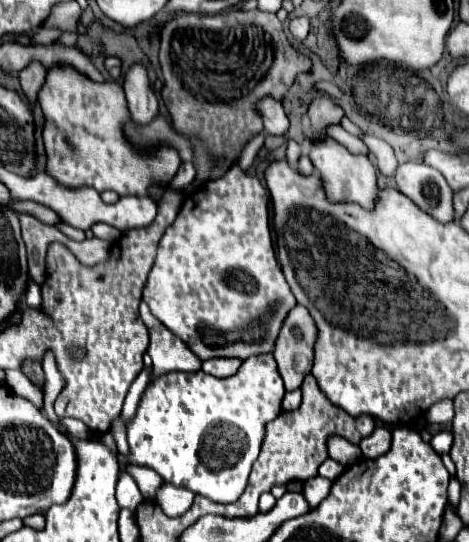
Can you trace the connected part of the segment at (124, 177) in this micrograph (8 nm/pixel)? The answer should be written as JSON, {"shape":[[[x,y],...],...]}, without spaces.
{"shape":[[[54,66],[46,74],[38,102],[44,112],[42,140],[48,150],[48,172],[52,172],[52,178],[58,182],[64,182],[64,186],[94,186],[98,192],[112,190],[118,196],[150,196],[150,188],[168,186],[182,164],[182,158],[172,144],[156,144],[140,150],[128,140],[124,134],[124,124],[130,122],[130,110],[118,82],[94,84],[74,68]]]}

